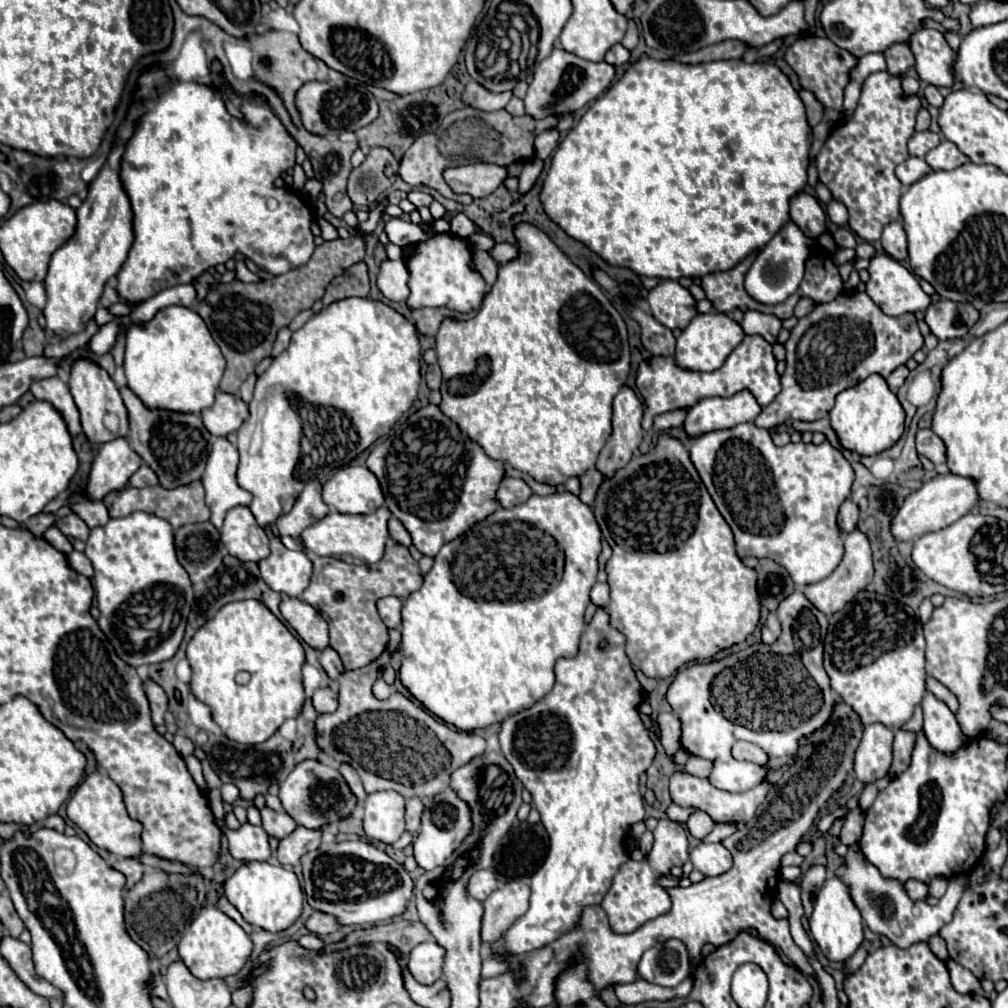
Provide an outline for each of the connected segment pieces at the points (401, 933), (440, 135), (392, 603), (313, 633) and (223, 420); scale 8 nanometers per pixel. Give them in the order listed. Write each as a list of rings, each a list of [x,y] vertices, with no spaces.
[[[399,920],[399,922],[391,922],[391,924],[381,924],[381,926],[371,926],[371,928],[355,930],[355,932],[351,932],[343,942],[325,946],[325,952],[343,950],[343,948],[349,948],[349,946],[353,946],[353,944],[385,942],[385,944],[391,944],[391,946],[397,948],[397,952],[399,952],[399,966],[401,966],[401,970],[405,970],[409,952],[411,952],[417,944],[425,942],[427,936],[429,936],[429,930],[427,930],[421,922]]]
[[[465,106],[447,114],[435,134],[419,136],[411,148],[401,158],[399,176],[411,186],[429,186],[447,198],[447,184],[443,180],[443,170],[451,166],[489,162],[499,166],[509,166],[513,162],[529,162],[535,158],[533,140],[537,136],[537,120],[531,116],[513,116],[507,110],[481,112]]]
[[[395,596],[381,598],[377,602],[377,608],[379,608],[379,616],[387,628],[399,628],[401,626],[401,600],[399,598],[395,598]]]
[[[283,598],[281,614],[289,622],[289,626],[311,646],[317,650],[327,648],[329,632],[323,616],[309,604],[299,598]]]
[[[217,392],[213,406],[201,412],[201,420],[213,436],[227,436],[229,432],[235,432],[247,416],[247,404],[239,396],[225,392]]]

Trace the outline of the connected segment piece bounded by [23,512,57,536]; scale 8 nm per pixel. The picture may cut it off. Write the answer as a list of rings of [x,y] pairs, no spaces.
[[[41,512],[41,514],[33,516],[33,518],[29,518],[27,524],[23,524],[23,526],[25,526],[29,532],[33,532],[35,536],[43,536],[43,532],[45,532],[49,526],[53,526],[55,520],[57,520],[55,514],[45,514],[45,512]]]

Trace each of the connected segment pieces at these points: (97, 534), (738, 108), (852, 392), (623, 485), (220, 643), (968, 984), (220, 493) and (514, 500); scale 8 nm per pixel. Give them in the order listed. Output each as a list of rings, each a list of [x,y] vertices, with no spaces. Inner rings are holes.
[[[133,512],[125,518],[111,518],[105,526],[91,530],[91,536],[89,536],[87,548],[85,548],[85,556],[91,560],[93,570],[95,570],[93,584],[95,584],[97,608],[101,612],[97,618],[97,624],[103,630],[103,634],[107,636],[107,640],[113,644],[113,650],[117,652],[117,656],[121,656],[121,660],[125,660],[133,668],[139,668],[143,664],[165,662],[165,660],[173,658],[173,654],[177,652],[177,648],[183,640],[187,614],[191,610],[191,600],[193,600],[193,588],[191,588],[191,580],[189,580],[187,572],[183,570],[183,566],[177,560],[171,524],[167,520],[161,520],[159,516],[153,516],[147,512]],[[157,614],[163,616],[163,622],[159,626],[159,636],[147,640],[143,652],[137,652],[129,638],[127,628],[135,628],[139,618],[153,618]]]
[[[641,56],[627,72],[621,80],[617,80],[609,90],[607,94],[603,94],[601,98],[597,98],[589,110],[583,114],[583,118],[577,122],[577,126],[573,126],[569,130],[569,134],[559,142],[553,158],[551,158],[551,168],[547,172],[547,178],[543,180],[543,188],[541,188],[541,194],[539,194],[539,200],[541,200],[541,206],[545,210],[545,214],[561,228],[565,230],[567,236],[571,236],[573,240],[579,240],[583,242],[585,246],[589,246],[595,254],[599,254],[609,266],[627,266],[631,268],[637,276],[649,276],[649,278],[661,278],[661,280],[677,280],[681,276],[685,278],[701,278],[705,276],[707,272],[721,272],[721,270],[729,270],[733,268],[737,262],[741,262],[745,256],[749,256],[753,250],[757,248],[763,248],[777,232],[779,228],[789,220],[789,200],[793,194],[797,194],[805,184],[807,184],[807,166],[809,166],[809,140],[811,140],[811,128],[807,124],[807,118],[805,118],[805,106],[799,98],[799,94],[793,90],[791,82],[787,80],[787,76],[773,64],[745,64],[743,60],[717,60],[717,62],[709,62],[709,64],[697,64],[697,66],[689,66],[689,64],[679,64],[679,62],[673,62],[673,60],[653,60],[649,56]]]
[[[871,374],[859,384],[837,394],[835,406],[829,412],[829,420],[831,420],[833,430],[837,432],[839,442],[847,450],[853,450],[861,456],[873,456],[873,454],[887,450],[899,440],[899,436],[903,434],[905,412],[897,396],[889,390],[885,378],[879,374]]]
[[[659,434],[657,444],[641,454],[633,454],[633,460],[629,460],[629,464],[625,468],[619,468],[613,476],[603,478],[603,484],[597,490],[597,496],[593,500],[593,514],[595,520],[601,528],[601,536],[607,540],[607,544],[611,546],[613,554],[605,564],[605,572],[607,572],[607,584],[609,584],[609,604],[607,604],[607,612],[609,612],[609,624],[613,628],[617,628],[623,636],[625,636],[625,652],[631,660],[631,664],[635,668],[639,668],[645,676],[649,678],[671,678],[681,666],[695,662],[695,660],[705,660],[705,658],[713,658],[717,652],[743,642],[759,624],[759,596],[757,596],[757,574],[755,570],[747,568],[741,558],[735,552],[735,540],[733,540],[733,532],[729,528],[729,524],[723,520],[723,516],[719,514],[717,506],[713,504],[705,484],[701,482],[701,478],[697,476],[697,470],[693,468],[693,462],[689,460],[689,450],[685,448],[685,444],[679,438],[673,438],[671,434]]]
[[[241,600],[225,604],[209,624],[201,626],[187,646],[187,660],[191,664],[191,692],[213,712],[213,720],[221,726],[225,736],[241,744],[259,744],[277,732],[287,718],[297,718],[303,702],[301,668],[305,664],[305,650],[289,628],[265,608],[259,600]]]
[[[947,960],[945,966],[947,966],[947,970],[949,970],[951,984],[953,984],[953,988],[955,988],[959,994],[971,994],[971,992],[975,992],[975,990],[981,988],[981,982],[979,982],[969,970],[965,970],[963,966],[959,966],[957,962]]]
[[[217,438],[207,460],[205,478],[201,478],[201,482],[205,480],[203,484],[207,504],[211,510],[211,524],[217,530],[223,526],[227,510],[235,506],[249,506],[253,498],[237,484],[237,464],[239,464],[237,448],[227,438]]]
[[[503,478],[497,488],[497,504],[503,508],[515,508],[531,496],[531,488],[519,478]]]

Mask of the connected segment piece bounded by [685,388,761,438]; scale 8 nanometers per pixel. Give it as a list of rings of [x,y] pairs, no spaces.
[[[745,388],[727,398],[715,396],[715,398],[699,400],[687,414],[685,430],[691,438],[695,438],[705,432],[733,428],[749,420],[753,422],[759,414],[761,414],[761,406],[757,404],[755,396]]]

